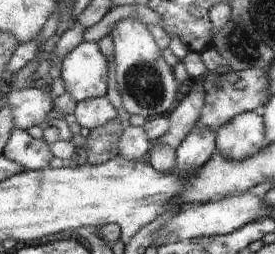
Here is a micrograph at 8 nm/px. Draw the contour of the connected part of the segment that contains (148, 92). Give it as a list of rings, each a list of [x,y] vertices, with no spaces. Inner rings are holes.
[[[124,19],[109,32],[114,45],[114,63],[116,64],[116,91],[120,95],[122,108],[129,116],[139,115],[143,118],[167,115],[170,105],[177,97],[180,83],[173,77],[161,57],[147,27],[134,19]]]

